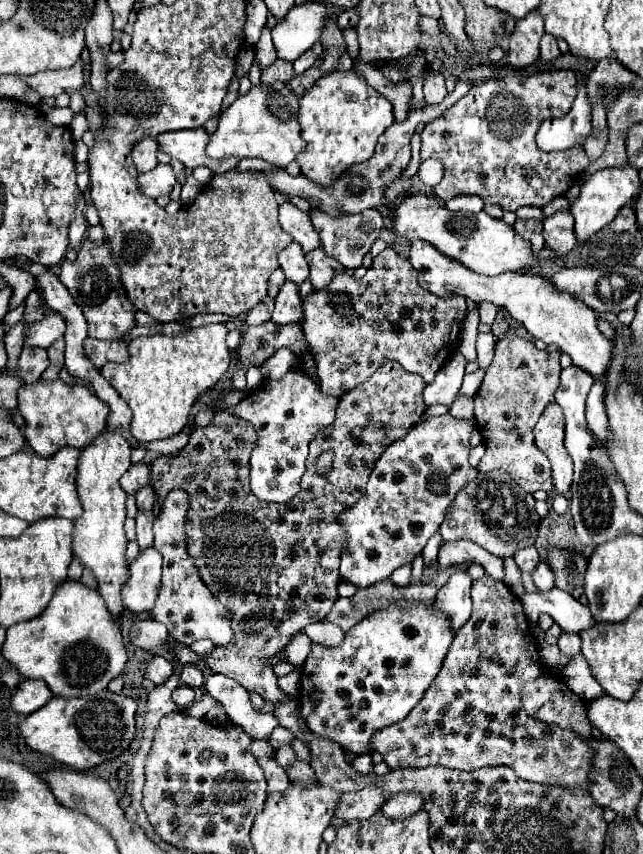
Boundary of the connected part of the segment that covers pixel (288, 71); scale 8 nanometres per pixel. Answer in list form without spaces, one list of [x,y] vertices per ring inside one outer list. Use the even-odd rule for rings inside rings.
[[[277,59],[273,65],[269,65],[263,73],[261,73],[261,83],[275,83],[275,81],[281,81],[281,83],[289,83],[289,79],[295,77],[295,71],[293,71],[293,65],[283,61],[283,59]]]

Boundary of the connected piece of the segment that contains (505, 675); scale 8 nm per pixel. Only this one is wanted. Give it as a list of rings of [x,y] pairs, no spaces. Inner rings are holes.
[[[481,577],[477,581],[473,581],[471,585],[471,599],[473,599],[473,615],[471,619],[463,625],[463,629],[459,629],[459,633],[455,633],[455,639],[449,647],[449,653],[445,657],[445,663],[439,671],[439,675],[435,677],[435,685],[431,685],[431,689],[427,689],[427,693],[423,695],[423,701],[399,723],[395,725],[389,725],[387,729],[381,729],[377,735],[375,735],[375,751],[379,751],[385,759],[385,763],[391,767],[391,769],[401,769],[401,767],[429,767],[429,765],[441,765],[441,767],[447,767],[447,769],[461,769],[461,771],[475,771],[479,767],[489,767],[489,765],[505,765],[509,769],[513,769],[521,779],[525,781],[531,781],[531,783],[543,783],[543,785],[559,785],[559,787],[571,787],[571,789],[583,789],[587,791],[589,789],[589,771],[591,771],[591,759],[593,759],[593,749],[591,749],[591,743],[583,737],[579,737],[579,733],[575,733],[573,729],[567,729],[567,741],[565,741],[565,729],[561,729],[559,725],[549,725],[549,723],[543,723],[543,721],[537,721],[533,717],[529,717],[521,705],[521,687],[525,681],[529,679],[535,679],[541,675],[541,659],[539,659],[539,653],[537,653],[537,643],[535,639],[531,637],[529,633],[529,623],[527,623],[527,617],[523,613],[523,605],[521,601],[511,593],[511,589],[501,583],[501,581],[495,581],[491,577]]]

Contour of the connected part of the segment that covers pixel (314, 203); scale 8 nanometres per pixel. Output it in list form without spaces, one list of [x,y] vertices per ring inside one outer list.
[[[445,103],[439,105],[429,105],[427,109],[421,111],[411,111],[409,117],[405,121],[395,121],[377,141],[375,153],[369,161],[365,161],[363,165],[357,165],[355,169],[347,169],[347,173],[343,173],[343,177],[339,177],[337,185],[333,189],[323,189],[319,185],[315,185],[313,181],[307,181],[307,177],[299,175],[299,177],[291,177],[287,171],[275,169],[275,171],[265,171],[267,183],[271,185],[271,189],[287,195],[287,197],[303,197],[311,203],[311,209],[321,209],[331,217],[339,217],[345,213],[361,213],[365,209],[371,207],[379,207],[383,205],[383,185],[389,185],[391,181],[395,181],[405,167],[409,165],[411,159],[411,137],[415,133],[417,123],[427,123],[431,119],[437,119],[445,113],[445,109],[449,109]]]

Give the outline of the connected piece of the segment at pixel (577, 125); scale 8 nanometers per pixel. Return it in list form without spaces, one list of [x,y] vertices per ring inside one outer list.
[[[585,77],[577,79],[577,97],[571,111],[561,119],[543,121],[537,133],[537,145],[545,151],[561,151],[571,147],[583,147],[591,133],[591,107],[585,91]]]

